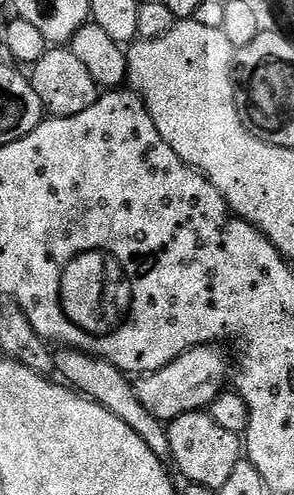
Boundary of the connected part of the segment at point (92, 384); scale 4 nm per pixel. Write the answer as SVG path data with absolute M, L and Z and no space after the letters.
M62 349L56 355L56 360L57 374L65 377L66 379L62 379L74 391L98 402L100 406L107 408L107 412L119 416L119 420L123 420L123 424L127 424L131 432L135 432L135 436L139 436L139 440L143 440L143 444L147 444L147 448L155 452L155 456L162 460L169 458L169 432L166 423L160 422L155 416L151 416L151 412L147 412L147 408L143 408L130 375L117 366L112 366L107 360L96 358L93 354L84 354L82 350Z

